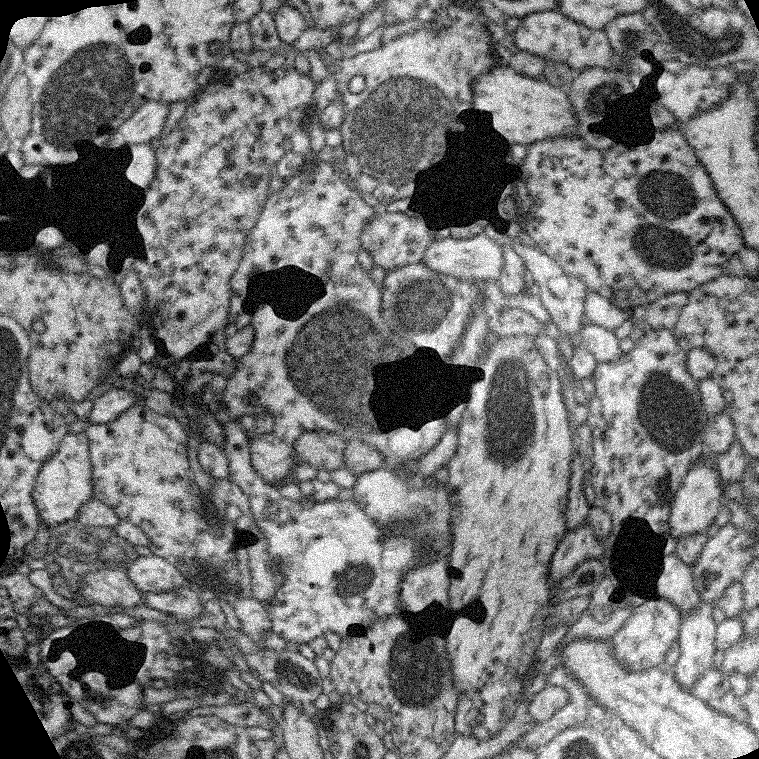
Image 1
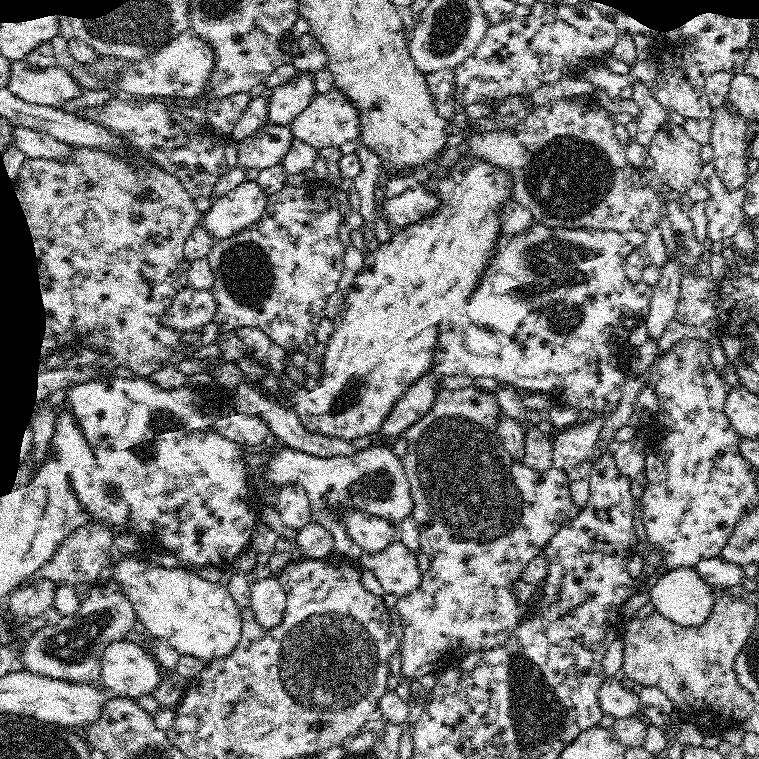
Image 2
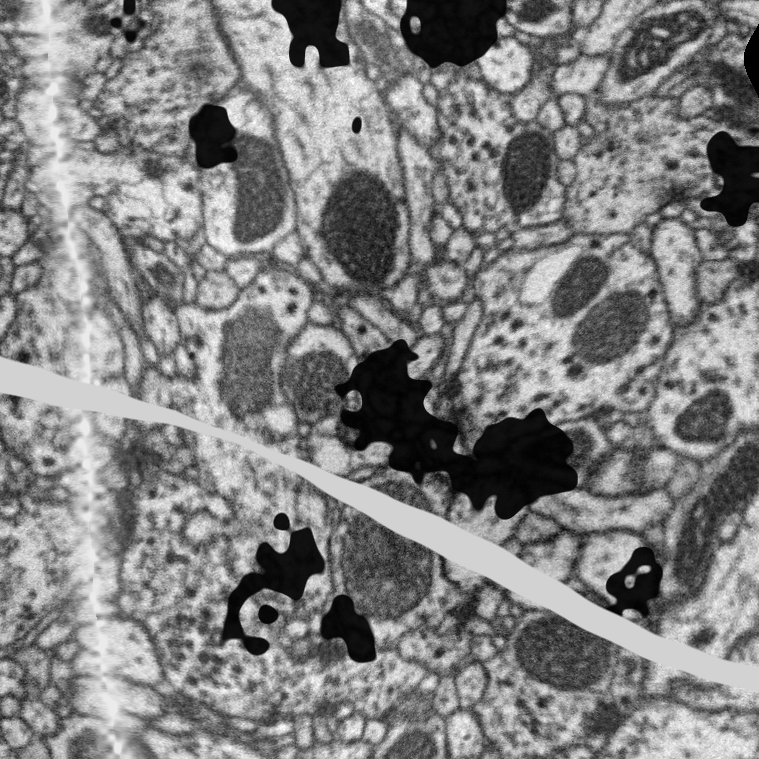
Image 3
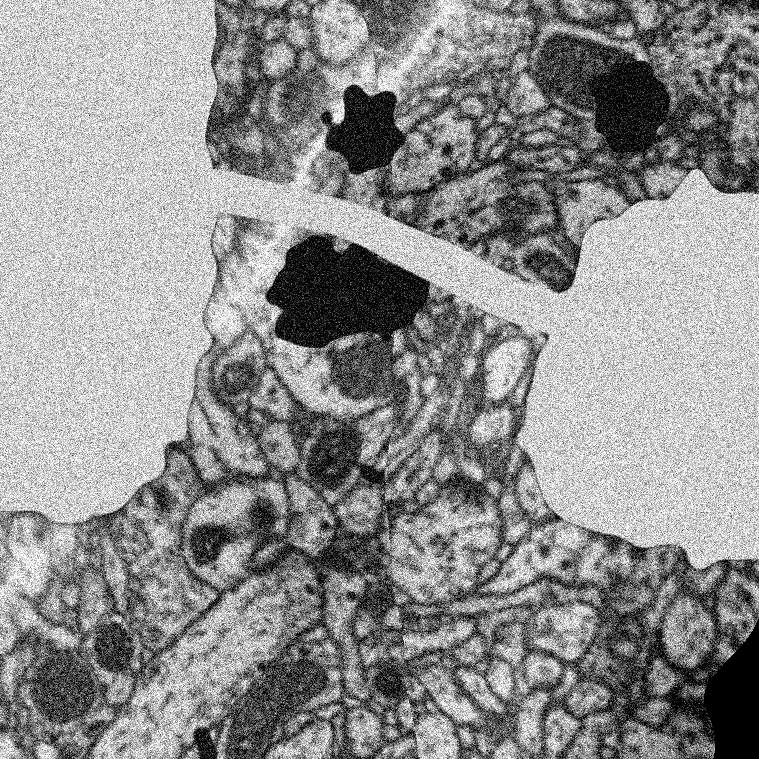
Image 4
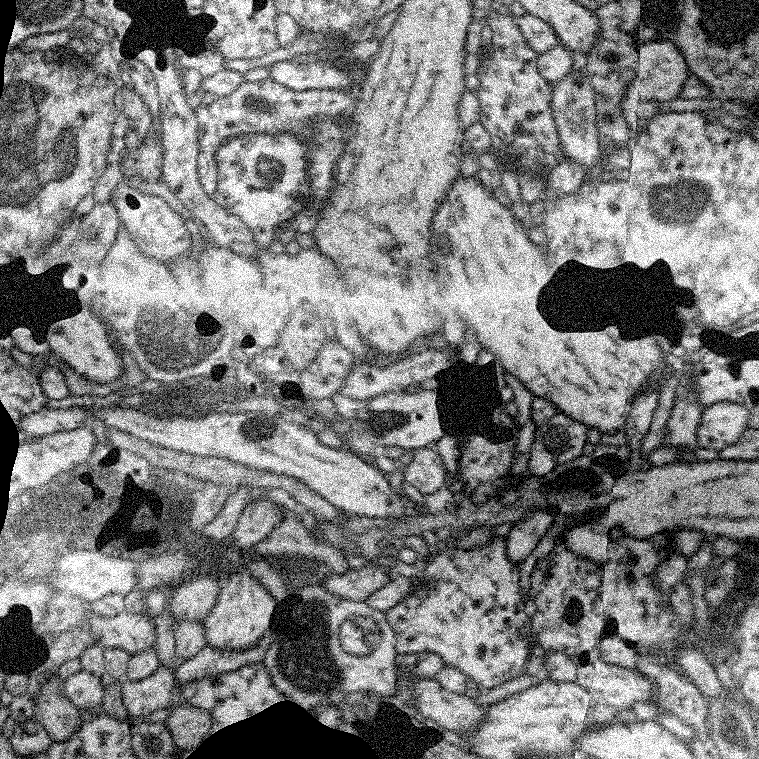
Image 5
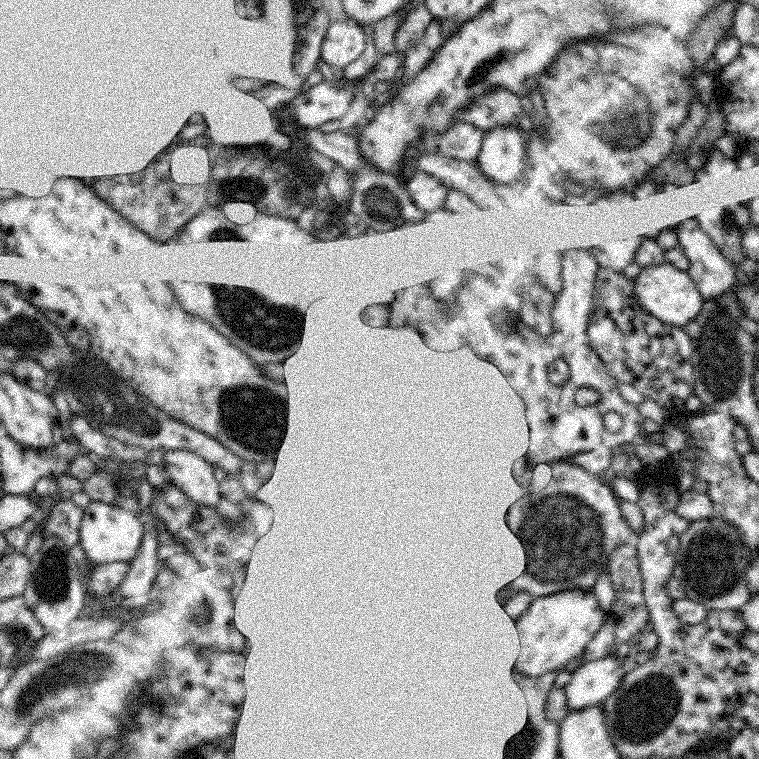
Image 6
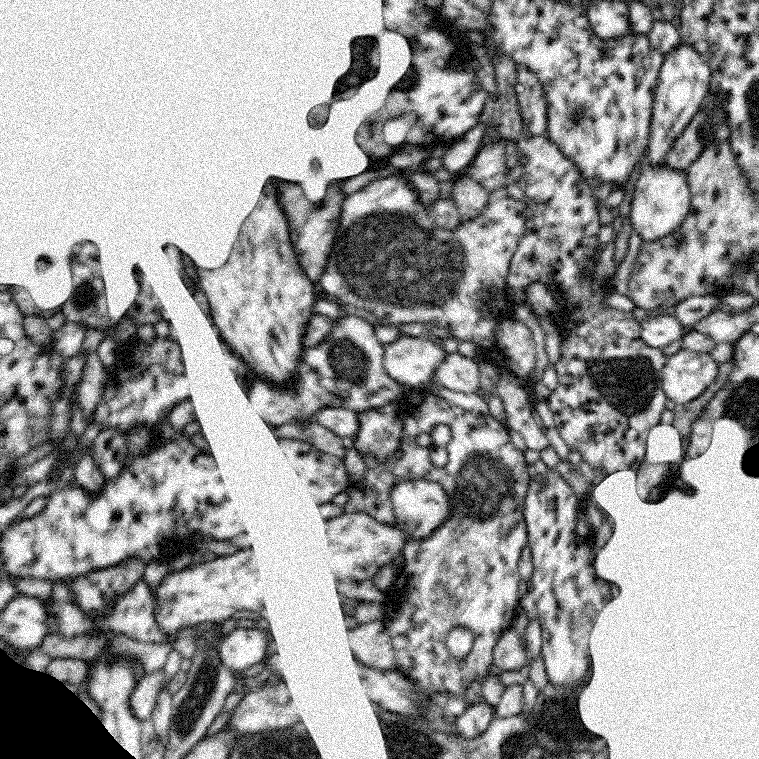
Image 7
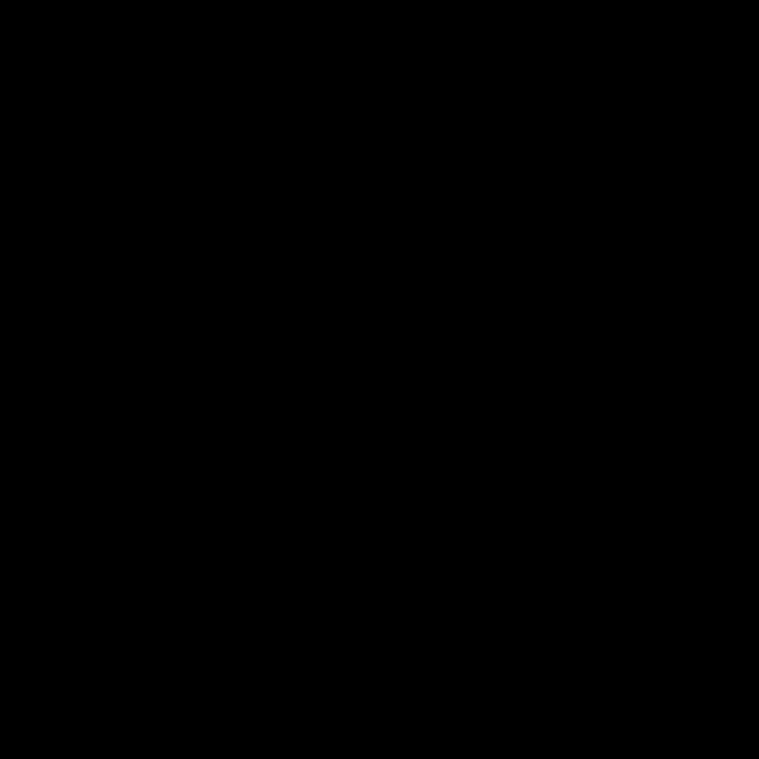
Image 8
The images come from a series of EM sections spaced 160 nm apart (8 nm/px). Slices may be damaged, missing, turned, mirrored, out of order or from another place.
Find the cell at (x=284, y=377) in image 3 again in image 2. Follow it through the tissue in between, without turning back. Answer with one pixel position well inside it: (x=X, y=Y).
(x=372, y=479)

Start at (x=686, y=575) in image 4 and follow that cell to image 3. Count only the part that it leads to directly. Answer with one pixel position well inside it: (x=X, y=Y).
(x=712, y=276)

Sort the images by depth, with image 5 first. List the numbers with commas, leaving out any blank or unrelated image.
5, 7, 2, 1, 3, 6, 4

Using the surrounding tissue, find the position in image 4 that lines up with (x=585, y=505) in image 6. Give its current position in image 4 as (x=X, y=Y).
(x=493, y=178)

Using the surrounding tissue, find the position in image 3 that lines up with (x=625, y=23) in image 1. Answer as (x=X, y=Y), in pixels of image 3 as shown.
(x=652, y=520)

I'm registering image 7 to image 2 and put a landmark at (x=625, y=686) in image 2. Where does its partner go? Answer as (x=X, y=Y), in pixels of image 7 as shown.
(x=658, y=318)

